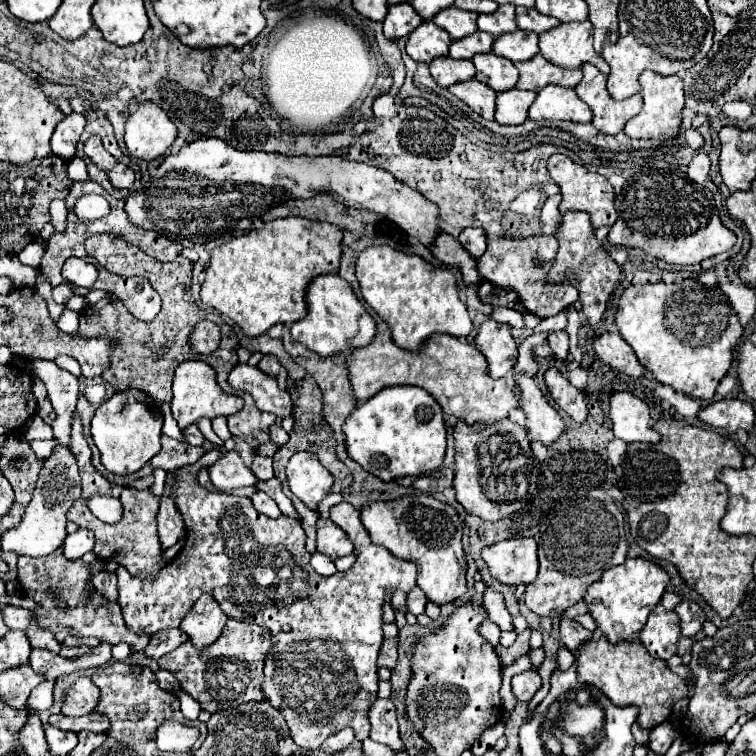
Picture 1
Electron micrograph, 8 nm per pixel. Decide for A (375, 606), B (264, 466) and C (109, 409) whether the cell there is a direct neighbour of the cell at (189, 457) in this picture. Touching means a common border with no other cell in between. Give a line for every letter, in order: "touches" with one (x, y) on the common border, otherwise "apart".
A: touches (191, 463)
B: apart
C: touches (159, 450)

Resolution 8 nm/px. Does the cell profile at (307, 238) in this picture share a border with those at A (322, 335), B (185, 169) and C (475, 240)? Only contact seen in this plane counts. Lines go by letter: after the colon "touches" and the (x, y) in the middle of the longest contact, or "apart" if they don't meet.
A: touches (307, 292)
B: touches (243, 232)
C: apart

